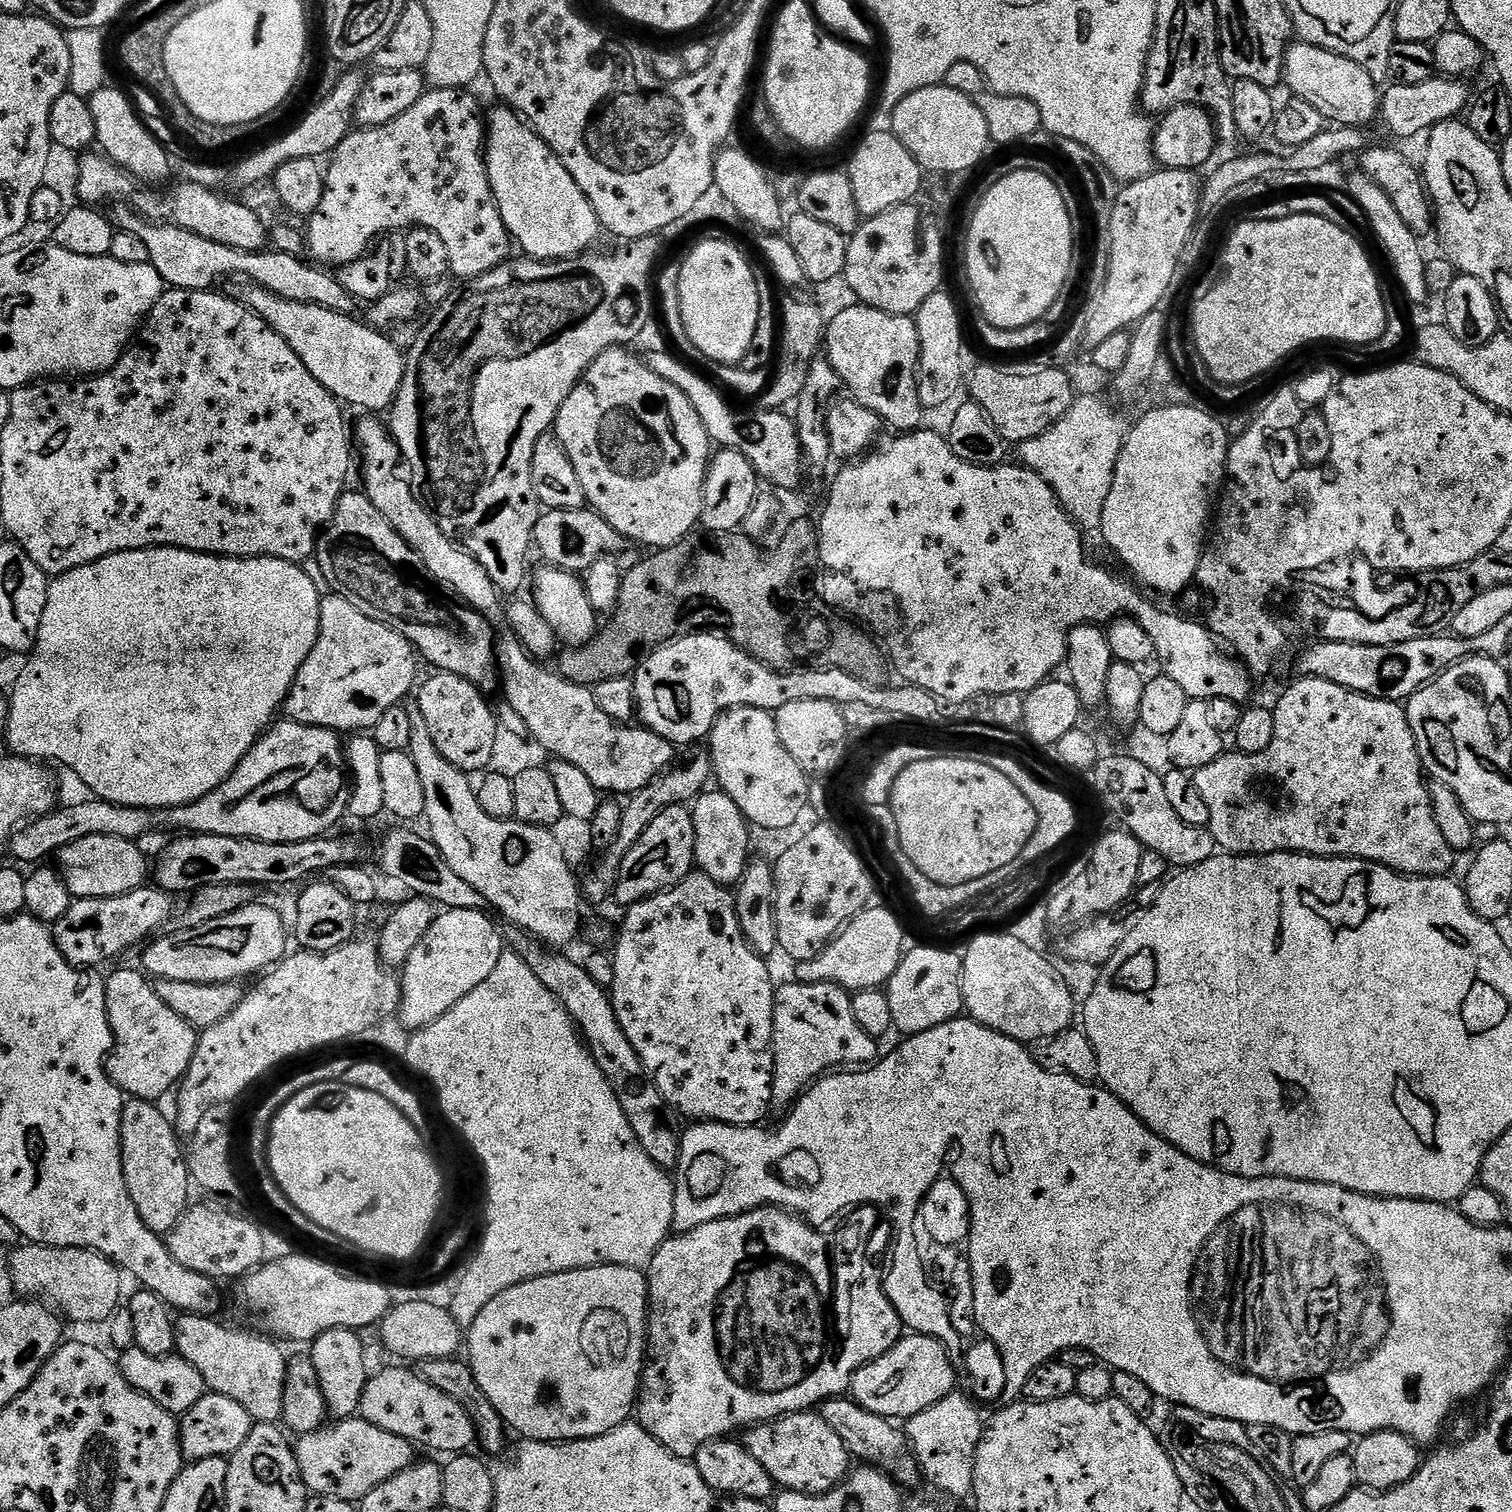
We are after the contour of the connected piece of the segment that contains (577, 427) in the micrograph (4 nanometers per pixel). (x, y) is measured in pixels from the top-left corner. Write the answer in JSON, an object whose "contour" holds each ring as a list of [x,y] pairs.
{"contour":[[[624,346],[606,350],[585,370],[580,381],[574,386],[570,398],[566,398],[566,402],[562,402],[558,410],[554,434],[558,442],[562,442],[562,450],[566,450],[566,458],[570,458],[570,463],[574,466],[578,482],[582,482],[587,507],[602,518],[606,518],[606,522],[610,522],[610,526],[614,526],[614,530],[618,530],[618,534],[622,534],[625,541],[634,540],[638,544],[652,546],[651,549],[661,550],[685,539],[695,529],[692,527],[700,524],[700,516],[704,513],[704,480],[708,477],[710,441],[706,434],[706,426],[702,426],[702,418],[698,418],[698,410],[690,406],[690,398],[686,398],[686,394],[682,394],[678,386],[670,386],[666,378],[658,378],[658,374],[650,370],[647,362],[641,357],[639,360],[634,353],[628,351],[632,350]]]}

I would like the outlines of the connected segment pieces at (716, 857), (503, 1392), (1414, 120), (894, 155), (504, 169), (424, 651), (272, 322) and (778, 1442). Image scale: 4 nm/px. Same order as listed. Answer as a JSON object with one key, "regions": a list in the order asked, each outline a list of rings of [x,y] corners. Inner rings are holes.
{"regions":[[[[705,790],[696,797],[690,811],[694,822],[695,867],[719,884],[725,886],[739,884],[750,863],[750,855],[748,856],[750,825],[742,810],[738,810],[734,798],[719,790]]],[[[599,1264],[593,1268],[579,1268],[569,1272],[559,1272],[549,1276],[539,1276],[533,1280],[522,1282],[518,1286],[510,1286],[510,1290],[502,1290],[498,1298],[490,1298],[486,1306],[482,1306],[482,1314],[474,1318],[474,1322],[466,1330],[466,1359],[472,1367],[474,1378],[486,1394],[486,1398],[494,1406],[494,1410],[504,1419],[505,1425],[512,1428],[524,1440],[546,1440],[563,1442],[565,1440],[589,1440],[598,1438],[610,1430],[625,1423],[633,1415],[636,1401],[640,1394],[640,1377],[644,1374],[646,1363],[646,1341],[648,1338],[648,1278],[640,1268],[618,1266],[617,1264]]],[[[1433,78],[1417,84],[1389,83],[1380,97],[1379,123],[1384,123],[1385,130],[1400,140],[1423,137],[1435,124],[1457,119],[1469,107],[1470,95],[1464,84],[1467,83],[1460,78]]],[[[890,130],[870,133],[857,146],[852,161],[846,165],[846,171],[850,186],[854,186],[854,202],[864,218],[877,216],[899,204],[913,203],[921,195],[926,180],[914,154],[910,154],[910,150],[906,150],[906,146],[902,146],[902,142]]],[[[500,106],[486,116],[486,139],[484,141],[484,164],[488,167],[488,177],[502,222],[508,228],[508,235],[520,243],[525,257],[533,260],[569,260],[571,256],[581,256],[589,251],[592,244],[602,236],[600,220],[594,214],[594,206],[578,190],[578,182],[570,178],[570,170],[558,162],[554,150],[536,133],[531,124],[511,106]]],[[[348,490],[340,497],[332,521],[316,541],[314,560],[322,574],[326,574],[328,587],[335,595],[346,598],[346,602],[350,602],[350,606],[357,610],[362,610],[366,618],[374,618],[398,630],[423,659],[425,656],[433,664],[433,669],[458,674],[475,684],[485,694],[491,694],[495,688],[497,691],[497,629],[486,617],[459,599],[453,598],[436,583],[430,570],[426,570],[426,562],[422,562],[420,555],[402,539],[398,530],[394,530],[394,526],[390,526],[390,522],[382,518],[378,506],[374,506],[374,502],[370,502],[370,498],[365,496],[363,491]]],[[[229,278],[223,281],[222,288],[231,300],[245,304],[254,314],[258,314],[258,318],[262,318],[262,322],[266,322],[275,332],[282,334],[282,338],[286,338],[290,350],[294,350],[294,354],[298,354],[298,358],[302,358],[302,366],[306,366],[306,370],[310,370],[310,374],[314,374],[314,378],[318,378],[318,382],[322,382],[322,386],[331,396],[336,397],[345,405],[353,404],[356,408],[365,408],[368,411],[365,413],[368,414],[380,414],[383,408],[384,411],[391,409],[398,390],[402,386],[406,356],[402,348],[400,352],[399,346],[394,341],[384,337],[387,335],[383,331],[364,322],[359,324],[354,318],[355,315],[352,314],[326,310],[322,306],[314,306],[306,302],[290,302],[290,298],[282,298],[278,294],[258,286],[253,280]]],[[[815,1411],[791,1412],[777,1420],[767,1420],[743,1433],[742,1443],[746,1451],[770,1474],[773,1485],[789,1492],[805,1492],[808,1496],[821,1496],[834,1490],[850,1471],[848,1447],[826,1426]]]]}

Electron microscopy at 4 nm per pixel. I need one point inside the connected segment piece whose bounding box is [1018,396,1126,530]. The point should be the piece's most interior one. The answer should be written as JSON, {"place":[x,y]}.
{"place":[1077,457]}

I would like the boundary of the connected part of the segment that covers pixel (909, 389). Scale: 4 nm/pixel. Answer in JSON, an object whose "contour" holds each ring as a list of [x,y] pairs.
{"contour":[[[852,302],[836,317],[827,321],[823,351],[826,359],[840,375],[841,385],[849,388],[851,399],[880,416],[897,433],[919,429],[926,416],[920,405],[916,368],[920,364],[918,326],[912,316],[890,314],[868,304]]]}

